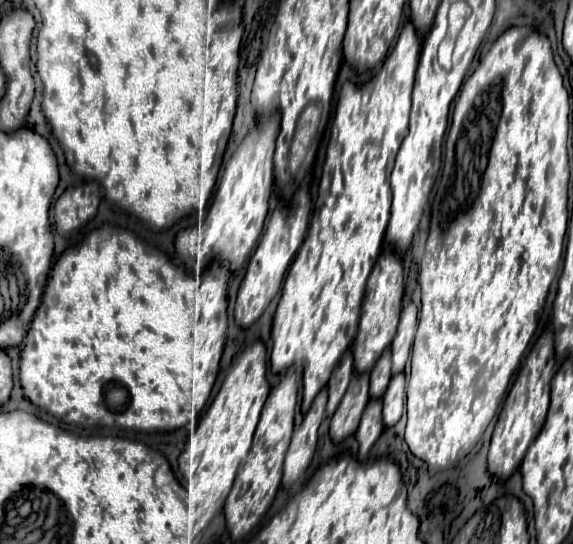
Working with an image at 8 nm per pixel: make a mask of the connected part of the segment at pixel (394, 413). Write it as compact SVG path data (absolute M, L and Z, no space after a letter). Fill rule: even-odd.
M394 374L390 378L388 390L382 396L384 402L384 424L386 426L394 426L402 412L404 412L404 402L406 402L406 380L404 374Z

